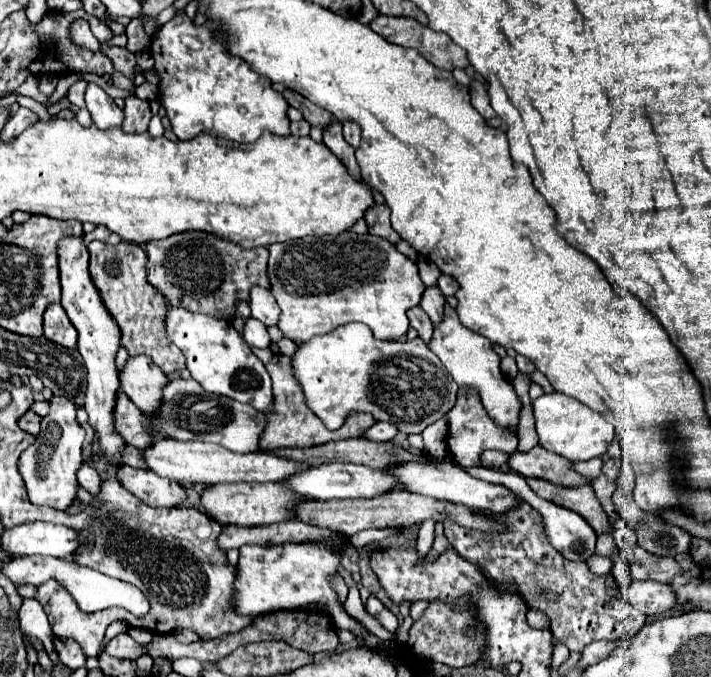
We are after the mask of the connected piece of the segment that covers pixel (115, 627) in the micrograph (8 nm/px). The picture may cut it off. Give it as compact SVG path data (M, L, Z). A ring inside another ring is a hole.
M117 621L112 623L106 630L106 634L104 637L104 640L101 644L100 653L103 652L106 644L114 637L116 637L119 633L125 633L128 630L128 625L126 625L124 622Z

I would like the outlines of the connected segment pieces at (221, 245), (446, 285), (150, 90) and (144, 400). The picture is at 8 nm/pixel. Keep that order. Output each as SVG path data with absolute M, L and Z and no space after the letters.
M182 232L166 240L150 240L144 248L148 254L150 284L154 284L174 306L192 312L230 320L234 316L236 300L248 300L254 284L270 284L268 248L242 250L240 246L208 232Z
M440 276L438 278L438 288L442 290L442 294L448 298L448 296L454 296L456 290L458 290L458 282L452 278L452 276Z
M142 82L140 86L136 86L136 92L134 92L140 100L156 100L158 98L158 86L156 84L150 84L150 82Z
M146 356L128 358L120 370L122 392L146 414L154 414L162 400L162 386L168 382L164 372Z

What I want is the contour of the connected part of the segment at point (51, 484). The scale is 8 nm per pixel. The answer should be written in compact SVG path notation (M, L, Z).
M52 396L48 404L50 412L42 418L42 430L36 436L36 442L20 456L20 474L26 482L32 504L44 504L64 510L76 496L76 470L82 464L82 444L86 438L86 430L76 420L78 408L74 402L62 396Z

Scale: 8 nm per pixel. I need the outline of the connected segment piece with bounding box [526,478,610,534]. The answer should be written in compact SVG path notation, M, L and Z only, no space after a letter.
M526 478L526 482L540 498L582 514L596 530L596 534L610 530L608 516L602 510L590 484L578 486L578 488L562 488L562 486L554 486L552 482L542 482L542 478Z

